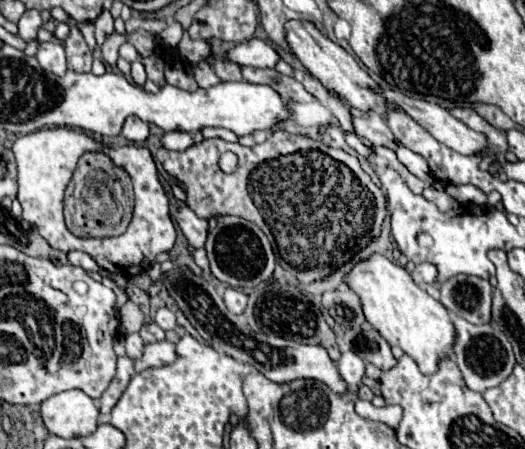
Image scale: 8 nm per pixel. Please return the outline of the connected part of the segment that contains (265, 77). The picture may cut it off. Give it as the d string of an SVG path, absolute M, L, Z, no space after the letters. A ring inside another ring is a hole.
M246 66L242 68L242 76L246 82L250 84L266 84L270 88L274 88L284 100L294 100L294 102L306 102L306 98L312 100L312 96L308 96L308 92L304 90L304 86L292 78L292 76L284 76L272 68L252 68Z

